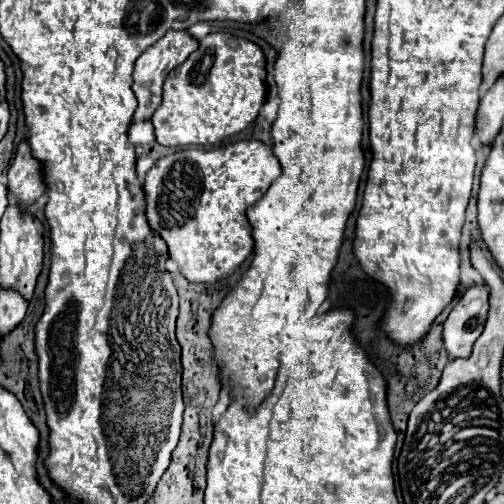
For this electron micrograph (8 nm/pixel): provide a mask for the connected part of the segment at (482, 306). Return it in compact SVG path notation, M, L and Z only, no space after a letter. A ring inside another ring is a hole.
M472 284L452 308L444 324L444 346L450 358L464 358L484 330L488 318L488 286Z

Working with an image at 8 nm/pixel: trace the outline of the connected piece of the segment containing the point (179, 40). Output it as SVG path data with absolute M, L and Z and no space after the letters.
M172 30L166 32L156 44L152 44L136 62L136 70L134 70L134 86L136 86L136 98L138 98L138 110L134 114L134 122L140 120L150 120L154 110L160 106L162 102L162 82L168 76L170 70L174 70L178 64L182 64L186 60L188 54L192 54L198 48L198 40L194 36L190 36L186 30Z

